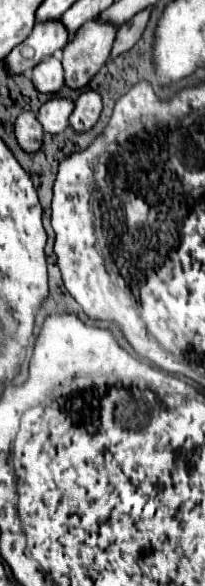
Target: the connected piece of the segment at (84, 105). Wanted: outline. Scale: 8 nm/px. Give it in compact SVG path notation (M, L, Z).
M95 91L81 93L79 99L75 101L75 109L69 117L69 125L73 127L75 133L85 133L95 127L97 119L101 113L101 97Z

